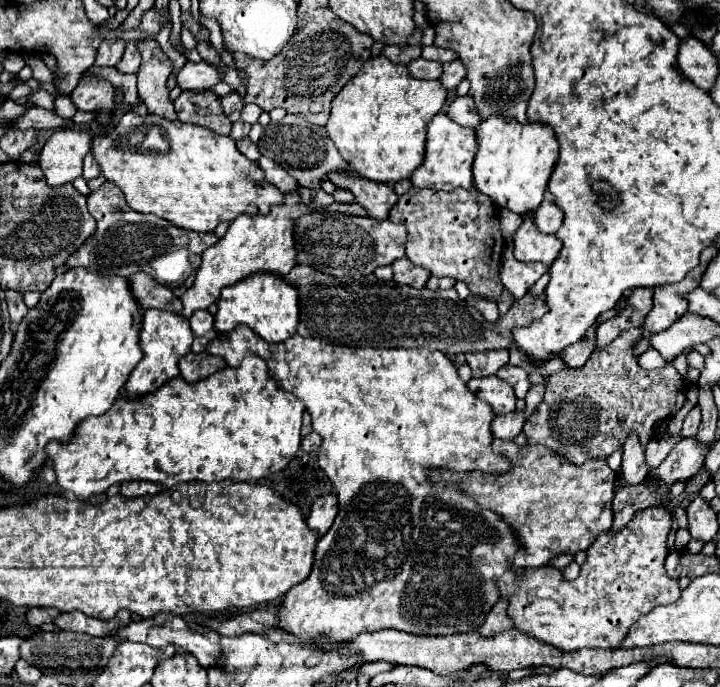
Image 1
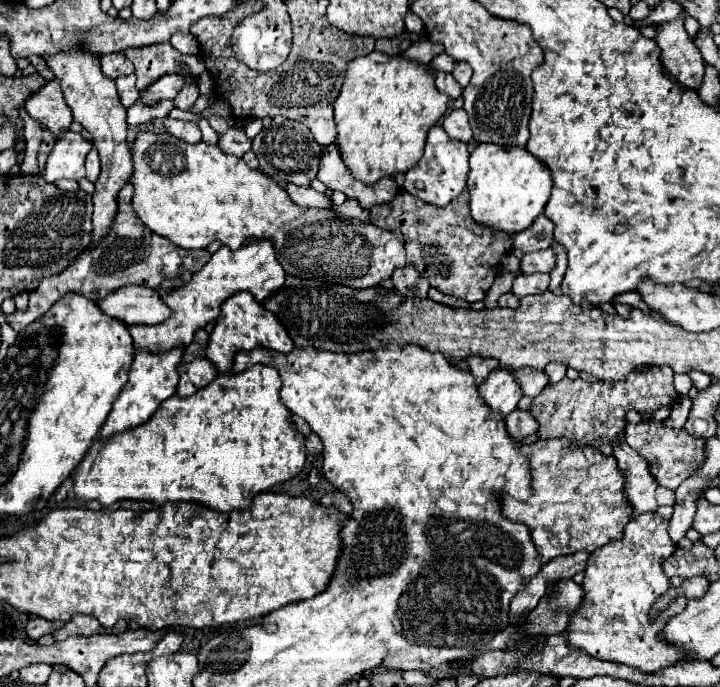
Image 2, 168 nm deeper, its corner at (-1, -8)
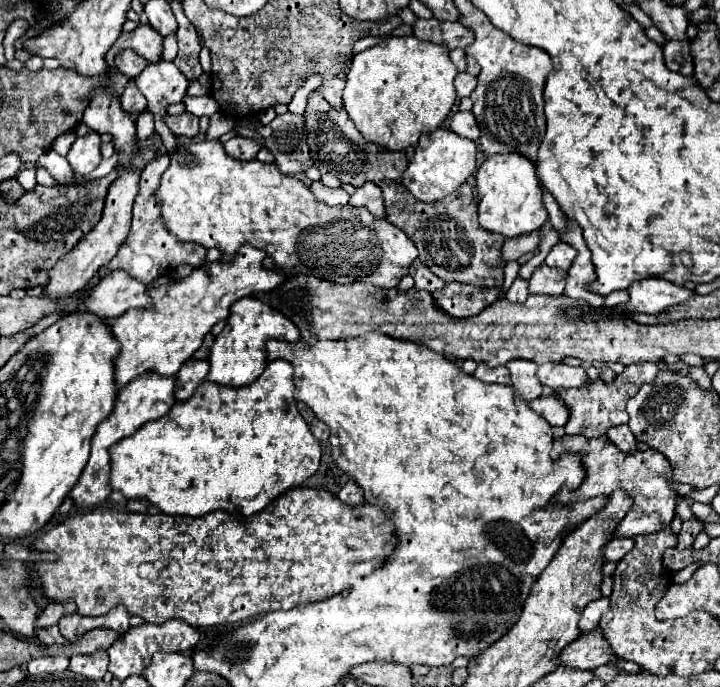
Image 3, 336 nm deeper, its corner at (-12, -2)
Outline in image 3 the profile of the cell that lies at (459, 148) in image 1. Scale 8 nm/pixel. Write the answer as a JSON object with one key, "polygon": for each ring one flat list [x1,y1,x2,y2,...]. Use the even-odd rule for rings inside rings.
{"polygon":[[438,128,432,134,426,134,410,160,408,170,404,172,404,186,422,202,436,202,450,196,460,188,476,170,476,144,470,138,462,138,448,128]]}

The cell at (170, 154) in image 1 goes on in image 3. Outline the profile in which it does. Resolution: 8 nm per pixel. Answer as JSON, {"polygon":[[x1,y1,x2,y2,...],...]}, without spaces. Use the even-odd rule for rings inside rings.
{"polygon":[[220,140,180,144,168,158,170,166,162,174,160,188,156,190,164,226,182,242,220,248,224,252,222,260,228,260,242,244,250,244,264,250,268,256,276,256,276,266,284,268,286,276,302,272,336,284,370,282,376,288,396,288,400,278,408,274,410,264,418,258,412,240,386,218,374,218,368,210,350,204,328,206,316,202,314,194,298,178,282,174,274,164,262,164,258,160,240,162,226,154]]}

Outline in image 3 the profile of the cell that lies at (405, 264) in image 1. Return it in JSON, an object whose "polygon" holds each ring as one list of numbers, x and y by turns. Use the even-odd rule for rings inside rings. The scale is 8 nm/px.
{"polygon":[[420,260,412,262,410,266,410,276,414,278,414,288,416,290,428,290,428,292,434,292,434,290,440,290,444,288,444,280,442,278,436,278,436,274,432,274]]}

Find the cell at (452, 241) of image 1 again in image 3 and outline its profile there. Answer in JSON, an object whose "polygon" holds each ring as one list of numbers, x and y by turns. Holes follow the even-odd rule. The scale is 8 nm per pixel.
{"polygon":[[468,178,456,194,440,200,440,202,420,202,414,198,412,192,408,192,398,182,382,182,380,184,384,192,384,208,388,222,398,226,412,238,420,252,420,262,426,264,436,276,440,276,446,284,460,282,460,284,472,284,476,288,492,288,502,286,504,280,504,258,502,258,502,246,506,238,502,234,492,234,488,230,482,230,478,224,476,214,476,202,478,202,478,190,474,178]]}

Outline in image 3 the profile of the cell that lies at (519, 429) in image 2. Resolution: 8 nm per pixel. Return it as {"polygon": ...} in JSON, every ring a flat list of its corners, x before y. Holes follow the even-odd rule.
{"polygon":[[554,394,548,396,548,398,540,396,540,398,532,400,528,406,530,406,536,414,540,414,548,424,552,424,552,426,564,426,566,420,568,420,568,410,566,410,566,406,564,406]]}

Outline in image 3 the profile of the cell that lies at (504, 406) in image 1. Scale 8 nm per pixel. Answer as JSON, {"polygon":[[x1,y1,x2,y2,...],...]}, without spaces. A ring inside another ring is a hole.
{"polygon":[[512,360,506,364,508,370,510,370,510,376,512,376,512,386,516,390,516,394,520,396,520,400,534,400,534,398,540,398,542,394,542,384,536,376,536,370,538,366,530,360]]}

